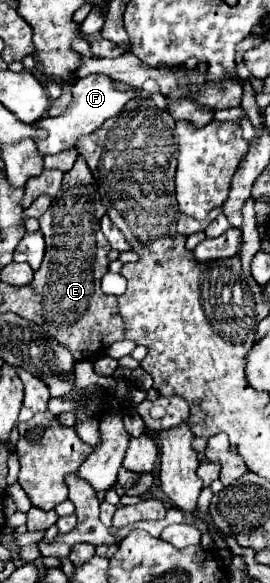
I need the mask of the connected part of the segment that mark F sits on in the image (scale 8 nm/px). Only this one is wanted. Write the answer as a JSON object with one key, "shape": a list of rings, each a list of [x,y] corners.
{"shape":[[[90,74],[86,78],[80,78],[72,86],[72,94],[74,94],[74,100],[72,100],[72,104],[68,106],[68,110],[62,116],[58,116],[58,118],[50,118],[48,116],[48,118],[42,118],[42,120],[36,122],[38,128],[48,132],[48,138],[36,142],[38,152],[42,156],[56,154],[56,152],[62,152],[66,148],[74,148],[74,144],[76,144],[76,140],[80,136],[90,134],[96,128],[100,128],[104,120],[116,116],[122,110],[122,106],[132,98],[130,92],[124,92],[124,90],[116,88],[114,80],[110,76],[102,76],[102,74]]]}

